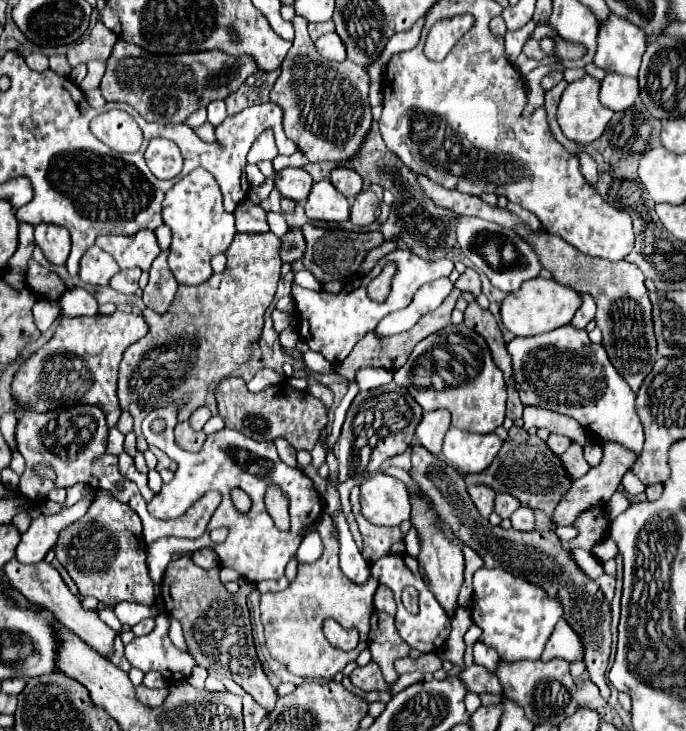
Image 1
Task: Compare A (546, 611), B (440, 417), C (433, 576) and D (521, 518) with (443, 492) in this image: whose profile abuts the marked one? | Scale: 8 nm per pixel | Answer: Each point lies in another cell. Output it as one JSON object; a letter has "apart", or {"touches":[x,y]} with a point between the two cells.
{"A":{"touches":[531,584]},"B":{"touches":[427,449]},"C":{"touches":[431,502]},"D":{"touches":[522,530]}}

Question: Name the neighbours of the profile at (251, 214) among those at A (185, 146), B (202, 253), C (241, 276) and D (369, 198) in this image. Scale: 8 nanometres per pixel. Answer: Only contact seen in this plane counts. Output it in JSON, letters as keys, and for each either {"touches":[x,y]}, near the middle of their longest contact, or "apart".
{"A":{"touches":[238,204]},"B":{"touches":[234,222]},"C":{"touches":[252,233]},"D":"apart"}

